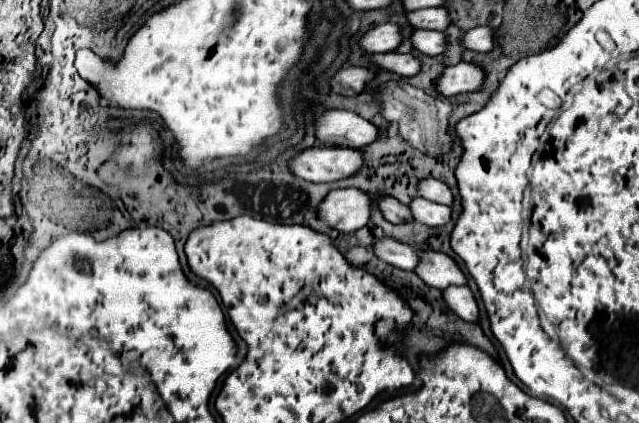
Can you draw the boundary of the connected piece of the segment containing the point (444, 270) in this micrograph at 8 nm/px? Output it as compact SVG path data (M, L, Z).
M421 252L421 262L415 270L423 282L437 290L447 290L447 286L465 286L467 278L447 254L441 252Z

